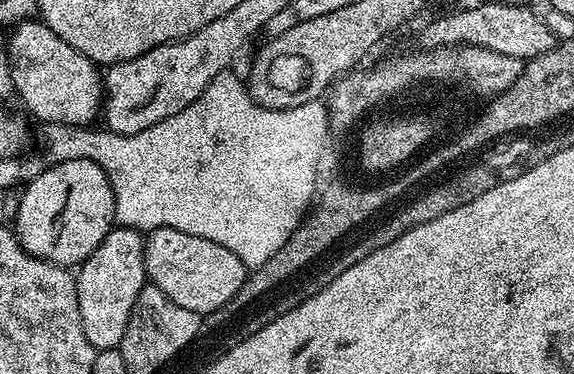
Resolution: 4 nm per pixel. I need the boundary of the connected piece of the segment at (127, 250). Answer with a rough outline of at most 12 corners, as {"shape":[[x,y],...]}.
{"shape":[[117,225],[75,271],[82,332],[115,350],[146,285],[145,235]]}

